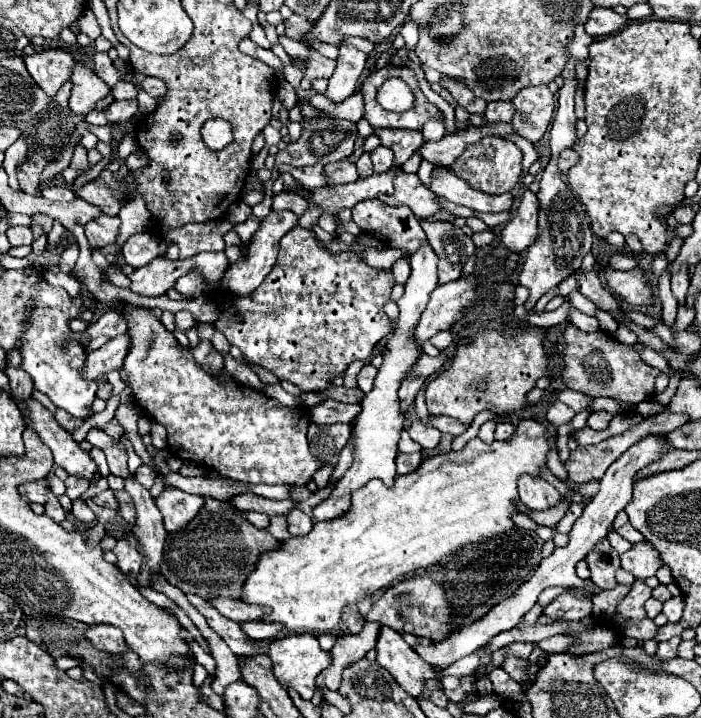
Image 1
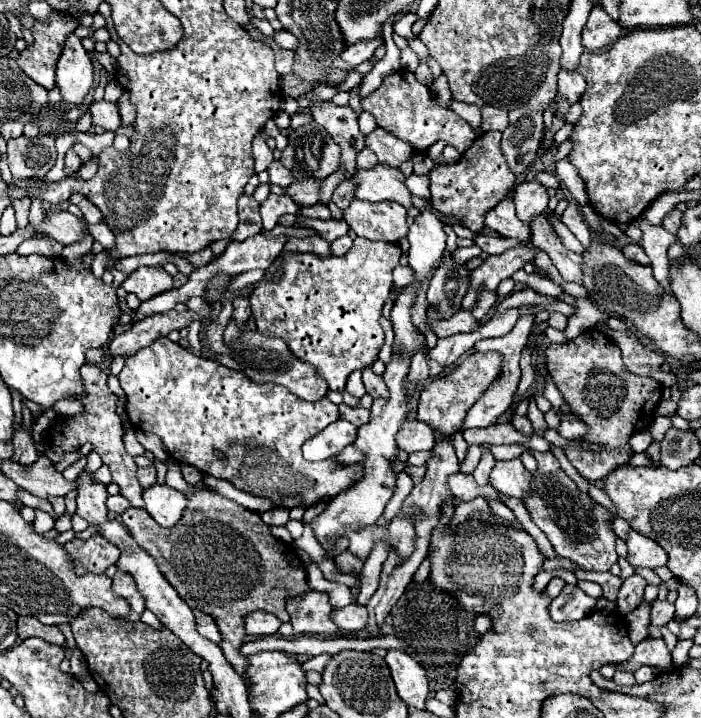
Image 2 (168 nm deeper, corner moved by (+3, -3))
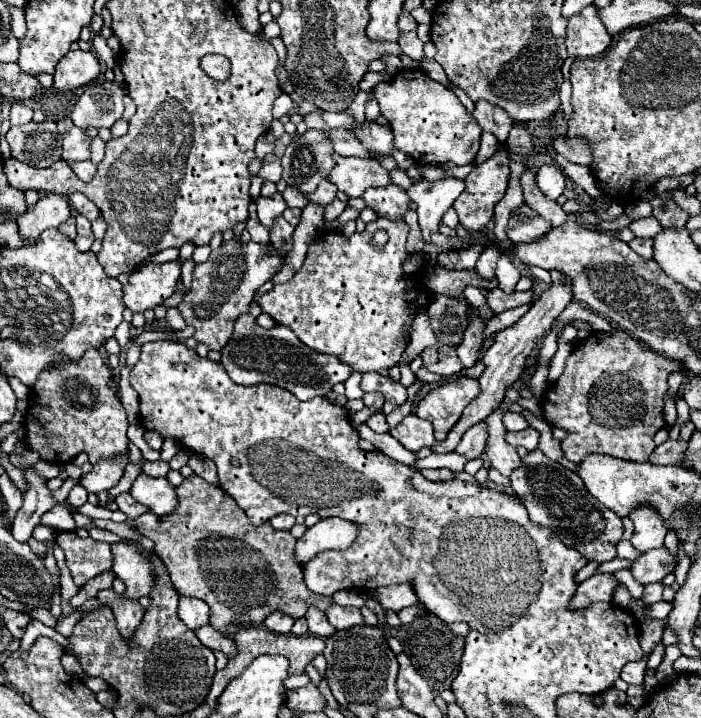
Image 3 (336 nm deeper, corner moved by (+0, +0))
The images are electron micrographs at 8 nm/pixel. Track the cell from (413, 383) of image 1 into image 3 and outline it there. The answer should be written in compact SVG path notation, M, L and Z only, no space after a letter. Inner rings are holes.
M435 294L431 306L427 308L431 328L435 328L435 334L439 336L437 344L431 348L425 348L421 358L425 364L433 364L439 358L439 348L451 346L457 348L463 340L463 332L467 328L467 318L465 318L467 302Z

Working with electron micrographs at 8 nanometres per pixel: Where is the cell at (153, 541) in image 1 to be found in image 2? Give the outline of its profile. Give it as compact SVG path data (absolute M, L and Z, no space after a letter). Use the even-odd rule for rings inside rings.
M82 365L80 369L82 373L82 381L84 381L84 387L86 387L86 395L80 399L86 407L84 415L80 417L70 417L70 419L62 419L58 423L52 425L50 433L48 433L48 441L62 447L64 451L72 451L74 447L78 445L84 445L86 441L90 441L94 445L94 451L102 457L102 461L110 467L112 471L112 477L114 481L120 485L120 493L132 503L132 507L142 507L144 501L140 499L142 495L142 487L140 483L136 481L136 463L134 459L126 453L124 449L124 443L122 443L122 421L116 413L116 405L118 405L118 397L108 389L106 381L108 381L108 375L96 367L96 365Z

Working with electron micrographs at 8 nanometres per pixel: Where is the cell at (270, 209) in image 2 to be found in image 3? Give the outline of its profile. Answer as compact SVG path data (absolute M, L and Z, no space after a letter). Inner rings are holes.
M279 192L273 194L273 196L269 196L269 198L259 196L259 198L255 200L255 204L257 204L257 218L259 218L259 222L261 222L265 228L271 228L273 220L275 220L277 216L281 216L283 210L287 208L287 204L285 204L285 200L283 200L283 196L281 196Z

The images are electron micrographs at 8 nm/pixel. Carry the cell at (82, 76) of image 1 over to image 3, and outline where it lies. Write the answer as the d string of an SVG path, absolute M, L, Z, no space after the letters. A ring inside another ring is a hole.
M71 50L67 52L55 68L53 86L61 92L77 90L91 80L95 80L101 72L101 64L93 52Z

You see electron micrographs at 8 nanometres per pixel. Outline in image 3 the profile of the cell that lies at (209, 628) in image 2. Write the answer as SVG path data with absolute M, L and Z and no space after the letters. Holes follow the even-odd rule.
M181 596L177 614L179 614L179 620L183 620L191 630L209 624L209 608L207 604L203 604L203 600L197 600L197 598Z

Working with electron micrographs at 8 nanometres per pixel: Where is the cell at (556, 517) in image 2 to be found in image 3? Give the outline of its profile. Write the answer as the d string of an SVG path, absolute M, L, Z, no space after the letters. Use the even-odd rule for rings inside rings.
M533 450L521 460L521 466L511 472L509 480L535 524L555 530L567 546L577 548L587 560L609 562L617 556L615 546L623 536L621 518L609 508L601 508L599 500L587 492L583 480L575 476L575 472L549 460L541 450Z

